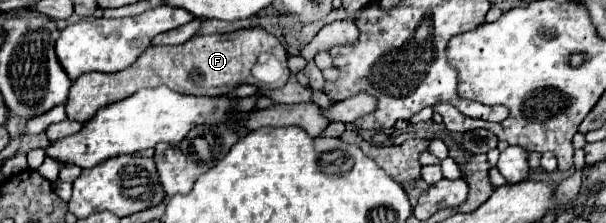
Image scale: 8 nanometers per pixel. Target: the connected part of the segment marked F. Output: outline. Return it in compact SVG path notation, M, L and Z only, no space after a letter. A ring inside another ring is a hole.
M248 28L238 30L232 34L222 36L194 36L184 44L178 46L150 46L146 48L138 60L128 66L126 70L118 74L98 74L88 72L82 74L74 84L70 86L70 94L66 100L66 114L70 120L78 120L86 124L94 118L94 114L100 108L106 108L114 102L120 102L128 96L132 96L138 88L150 88L150 86L168 86L182 94L194 94L194 96L222 96L232 90L236 90L242 84L256 84L258 88L272 90L280 88L286 82L286 76L276 84L264 84L256 80L250 70L256 64L258 56L262 52L274 52L278 54L280 62L286 66L286 50L280 44L280 40L272 34L268 34L262 28Z

